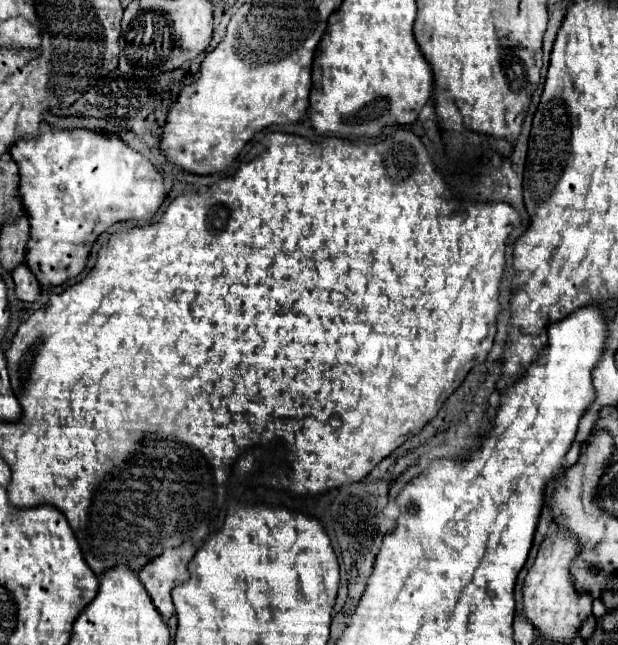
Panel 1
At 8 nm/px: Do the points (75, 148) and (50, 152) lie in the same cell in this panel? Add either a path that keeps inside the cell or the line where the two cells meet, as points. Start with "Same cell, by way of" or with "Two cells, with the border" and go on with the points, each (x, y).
Same cell, by way of (62, 152)

